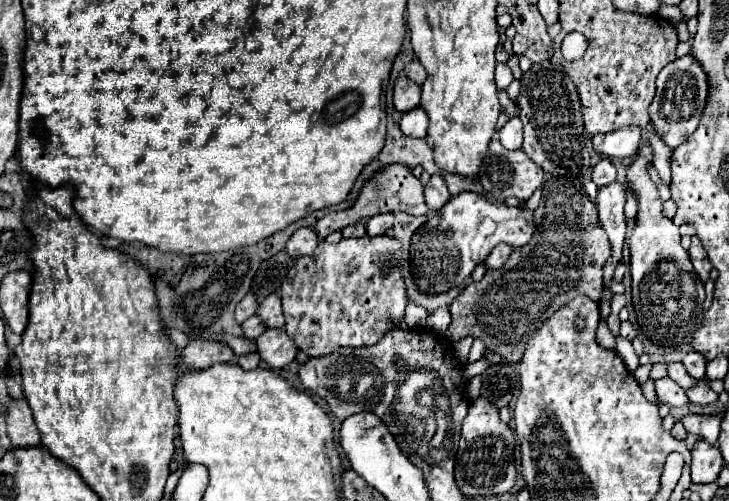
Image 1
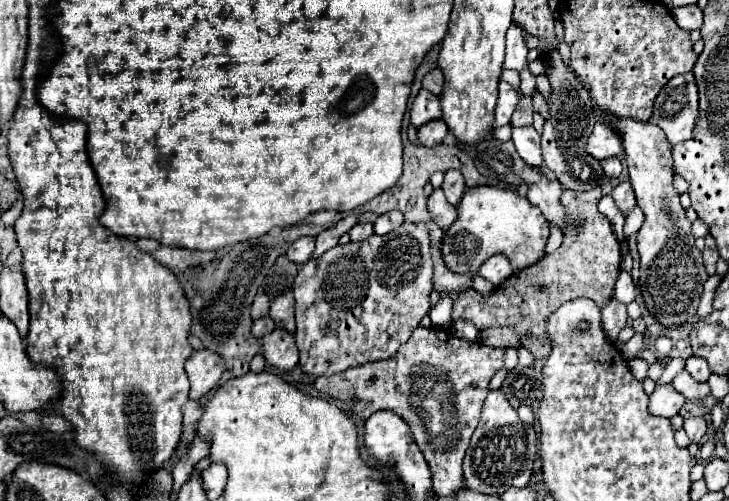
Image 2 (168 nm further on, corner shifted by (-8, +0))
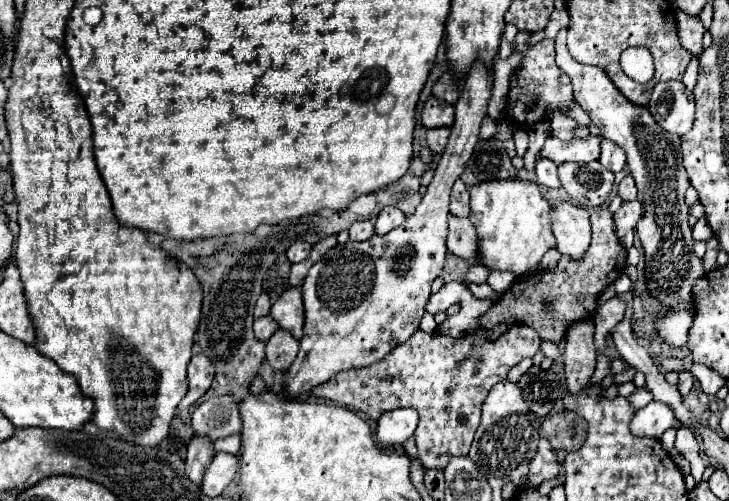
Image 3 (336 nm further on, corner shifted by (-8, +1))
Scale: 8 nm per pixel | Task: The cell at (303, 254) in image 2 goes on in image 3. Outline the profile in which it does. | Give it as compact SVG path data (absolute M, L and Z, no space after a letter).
M296 240L296 242L286 250L286 256L288 256L288 260L290 260L292 264L296 264L296 262L302 262L302 260L310 254L310 250L312 250L312 246L310 246L308 242Z

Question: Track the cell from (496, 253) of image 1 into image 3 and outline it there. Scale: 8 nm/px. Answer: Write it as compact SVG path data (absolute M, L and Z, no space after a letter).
M470 266L470 270L466 272L464 276L464 282L470 284L470 282L476 282L476 284L482 284L486 278L488 278L490 270L486 266Z

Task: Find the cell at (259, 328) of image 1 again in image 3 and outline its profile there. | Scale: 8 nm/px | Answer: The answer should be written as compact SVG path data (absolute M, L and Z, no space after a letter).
M262 316L254 320L254 334L262 342L266 342L276 330L278 330L278 324L272 320L272 316Z

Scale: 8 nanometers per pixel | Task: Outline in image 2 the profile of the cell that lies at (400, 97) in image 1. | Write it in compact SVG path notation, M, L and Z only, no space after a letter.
M420 89L412 109L410 109L410 121L414 127L420 127L432 119L440 119L442 111L440 111L440 101L434 93L428 93L426 89Z

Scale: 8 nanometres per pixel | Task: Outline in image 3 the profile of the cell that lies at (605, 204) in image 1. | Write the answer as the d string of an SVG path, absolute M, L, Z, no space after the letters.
M626 176L620 186L618 186L618 196L622 200L636 200L636 184L632 180L632 176Z

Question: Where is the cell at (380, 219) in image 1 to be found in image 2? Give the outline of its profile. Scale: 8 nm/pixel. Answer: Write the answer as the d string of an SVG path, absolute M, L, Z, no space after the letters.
M390 211L390 213L384 213L380 215L376 221L374 221L374 233L376 235L384 235L384 233L390 233L394 229L398 229L402 225L404 217L398 213L398 211Z

